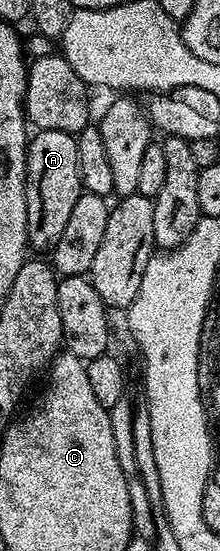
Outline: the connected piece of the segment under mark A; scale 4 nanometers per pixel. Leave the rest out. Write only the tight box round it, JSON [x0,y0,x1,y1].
[26,129,82,251]

